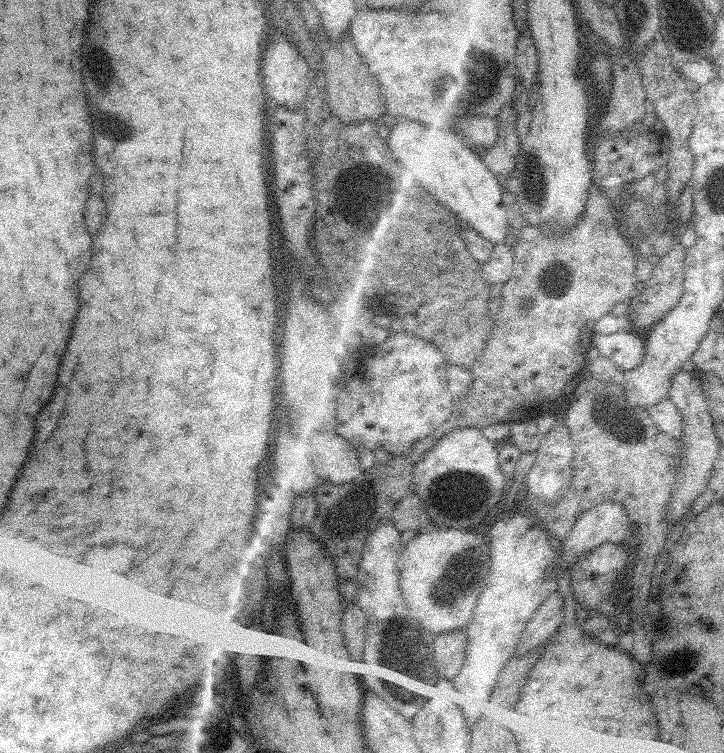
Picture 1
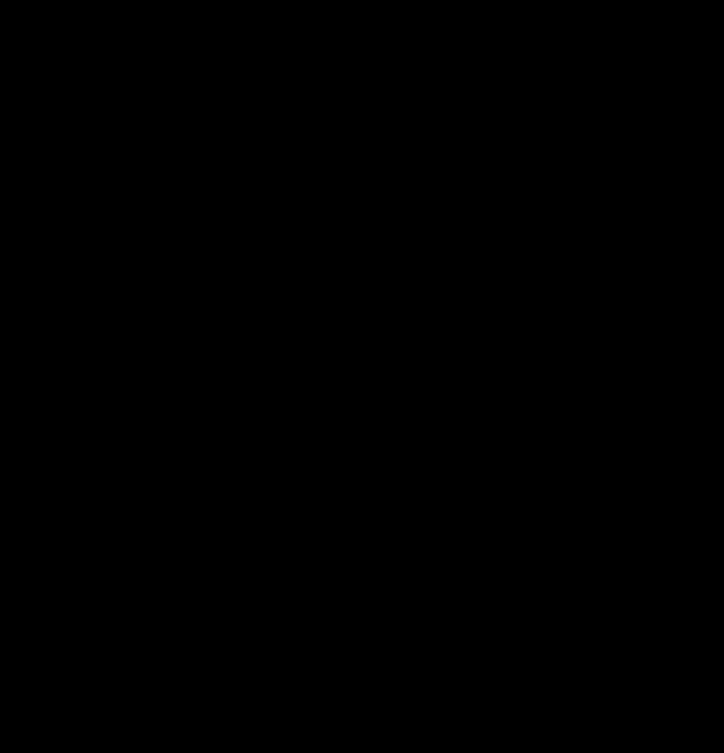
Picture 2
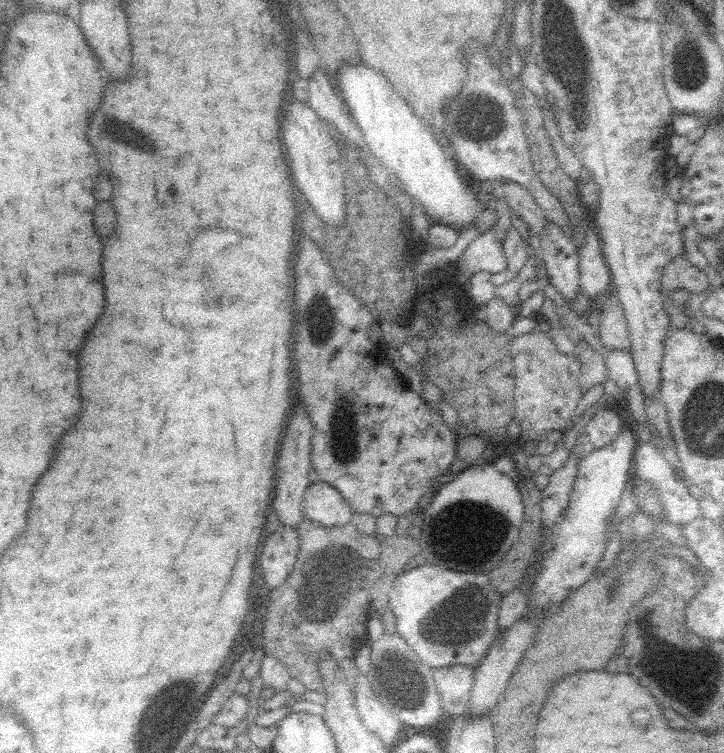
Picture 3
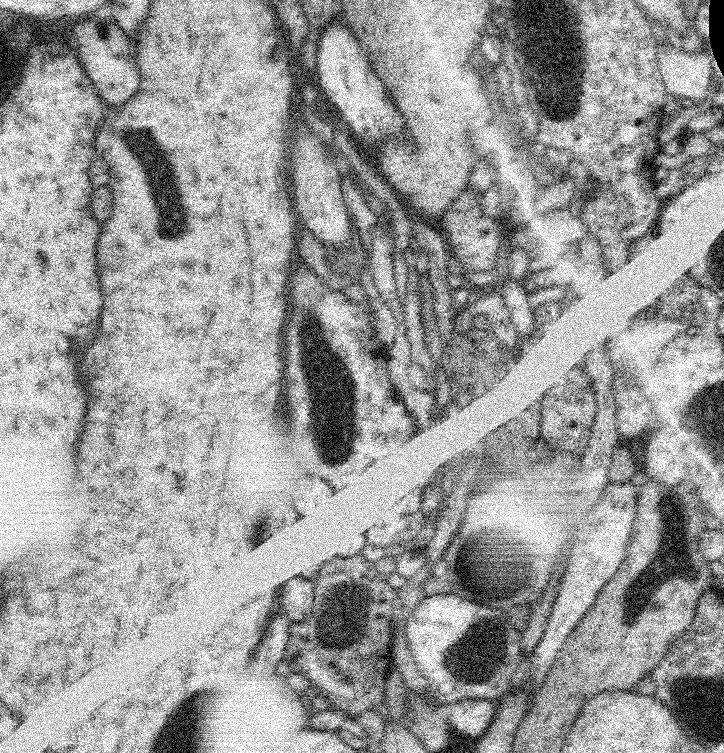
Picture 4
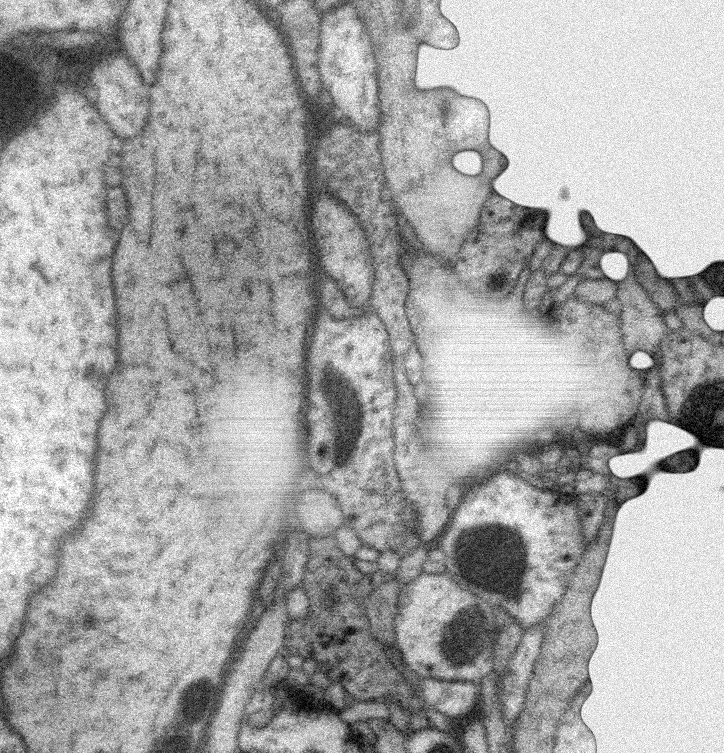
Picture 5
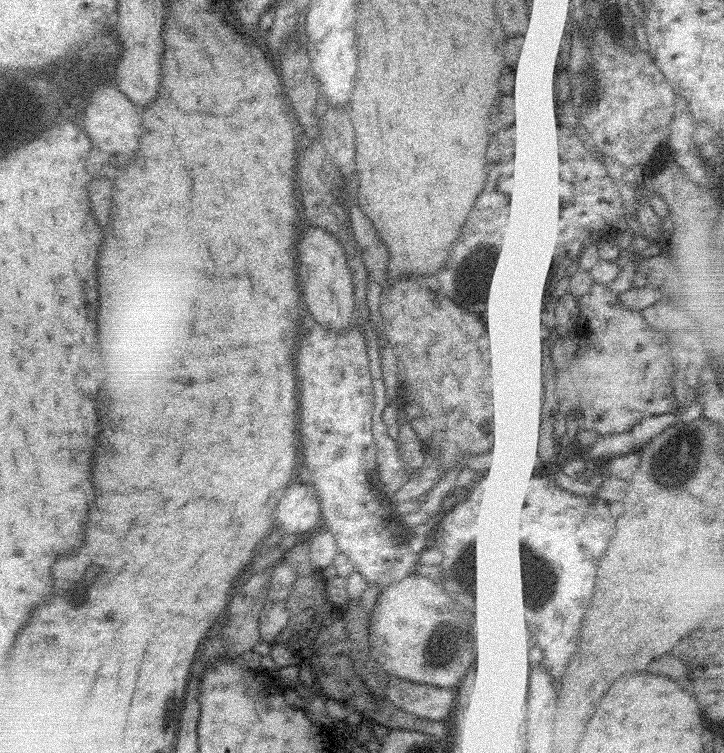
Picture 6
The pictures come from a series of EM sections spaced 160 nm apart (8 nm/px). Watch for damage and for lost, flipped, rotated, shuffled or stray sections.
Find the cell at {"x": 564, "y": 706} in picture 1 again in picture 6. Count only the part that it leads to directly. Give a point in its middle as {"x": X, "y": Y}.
{"x": 642, "y": 748}

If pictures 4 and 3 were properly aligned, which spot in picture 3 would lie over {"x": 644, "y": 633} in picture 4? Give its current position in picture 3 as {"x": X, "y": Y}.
{"x": 630, "y": 614}

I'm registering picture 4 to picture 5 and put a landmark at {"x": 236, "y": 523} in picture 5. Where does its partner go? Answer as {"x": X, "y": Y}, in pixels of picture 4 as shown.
{"x": 227, "y": 513}

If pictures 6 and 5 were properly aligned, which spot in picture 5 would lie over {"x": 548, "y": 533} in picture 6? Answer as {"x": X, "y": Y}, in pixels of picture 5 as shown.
{"x": 528, "y": 532}

